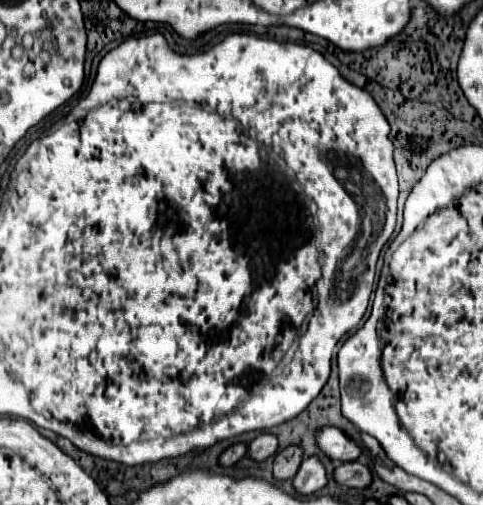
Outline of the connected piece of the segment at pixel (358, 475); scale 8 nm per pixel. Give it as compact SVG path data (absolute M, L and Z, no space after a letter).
M350 461L350 463L342 463L340 467L336 467L334 477L340 485L346 487L354 487L354 489L364 489L372 483L372 471L368 465L362 465L358 461Z

